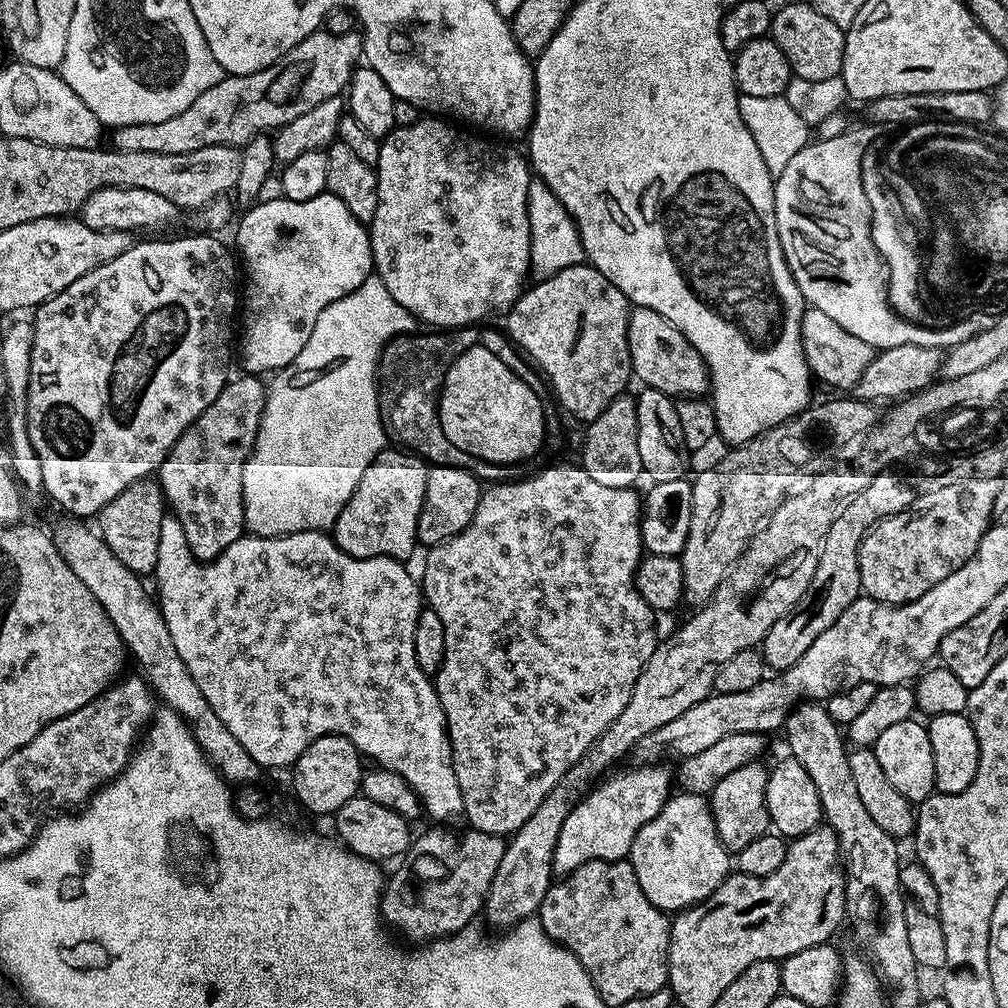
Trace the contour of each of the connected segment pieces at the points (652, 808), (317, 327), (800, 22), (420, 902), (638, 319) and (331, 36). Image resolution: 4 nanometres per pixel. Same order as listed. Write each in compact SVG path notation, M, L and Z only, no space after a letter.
M660 762L628 766L625 772L616 772L609 780L601 779L596 789L593 787L576 803L566 822L562 822L558 846L554 846L553 873L563 878L591 860L625 859L631 853L638 830L660 813L673 791L673 773L667 772L664 766Z
M375 274L368 276L366 282L362 282L362 286L358 286L358 290L330 302L330 306L326 306L326 310L322 310L322 314L318 314L318 322L314 322L314 326L310 330L310 339L307 340L306 346L302 346L302 354L298 354L298 358L294 358L292 364L287 364L285 368L275 373L266 384L264 412L260 416L256 444L242 470L244 523L251 535L288 536L291 532L328 530L335 525L338 514L342 514L342 506L346 506L346 502L350 502L350 494L354 494L362 474L366 474L366 466L370 466L370 462L374 462L374 458L378 458L378 454L385 451L386 448L384 423L380 420L380 403L376 397L378 365L381 363L382 353L393 338L415 333L417 328L416 317L410 314L410 310L406 310L406 306L398 306L398 302L394 302L390 290L386 290L386 286L380 281L380 277Z
M807 2L800 4L784 4L772 14L772 30L770 39L786 54L786 62L790 62L792 75L798 79L809 79L810 82L822 82L823 79L841 75L844 70L844 34L826 14L814 10Z
M432 826L429 832L421 836L419 833L413 839L406 859L400 862L405 864L395 865L396 873L387 877L380 897L383 923L389 929L397 928L416 946L453 936L469 927L475 921L472 919L481 915L490 882L494 882L498 862L502 862L505 837L468 830L455 844L444 828L447 827Z
M633 307L628 314L628 345L633 377L640 379L644 388L653 388L673 398L700 398L709 391L710 377L702 354L662 314Z
M317 30L298 42L278 62L245 76L225 75L210 90L202 90L182 114L166 122L122 124L110 141L117 152L137 154L190 154L202 146L230 146L242 149L256 135L271 133L286 122L314 110L318 102L341 95L347 89L362 60L364 42L359 31Z

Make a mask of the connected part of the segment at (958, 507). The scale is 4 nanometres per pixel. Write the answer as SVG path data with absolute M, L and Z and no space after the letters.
M968 478L962 482L950 484L950 486L932 486L927 489L929 492L921 491L919 495L917 495L916 501L906 510L902 510L893 516L888 516L884 520L879 520L866 534L866 538L862 538L862 546L860 547L860 553L858 554L860 587L863 595L874 598L883 604L905 604L914 598L922 598L922 594L926 594L926 590L938 586L938 582L942 582L942 578L954 574L954 570L958 570L970 559L970 557L975 556L977 550L979 550L980 543L986 534L988 525L991 524L994 519L994 502L998 498L999 489L1000 481L997 478Z

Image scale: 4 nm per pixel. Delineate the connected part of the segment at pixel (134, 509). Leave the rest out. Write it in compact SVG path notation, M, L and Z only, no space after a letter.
M144 482L132 485L132 500L109 504L102 513L104 521L98 527L100 539L106 542L106 546L110 546L110 550L114 550L114 558L118 558L122 566L134 570L141 578L151 577L155 570L155 563L158 562L158 538L161 535L162 518L166 513L166 501L159 483L152 482L149 488L146 485Z

